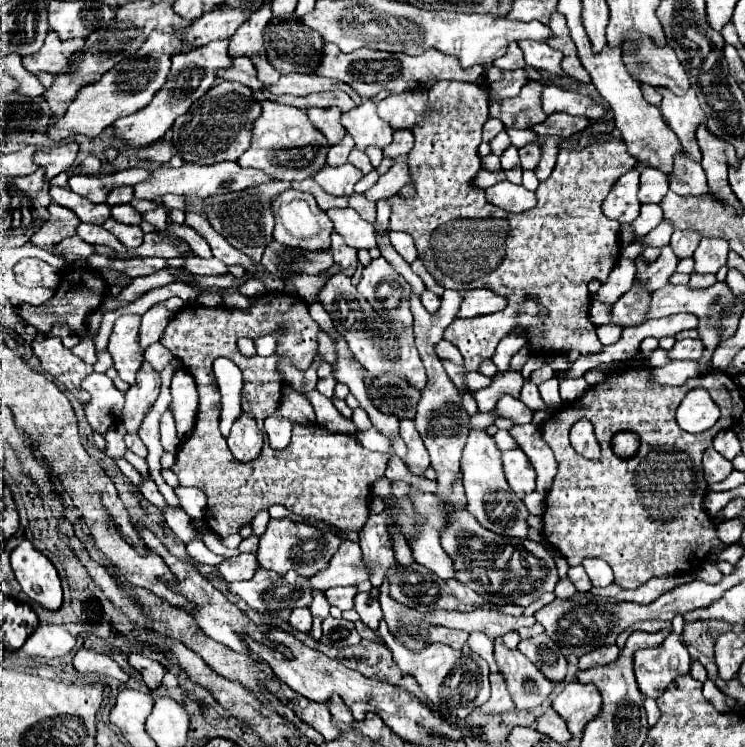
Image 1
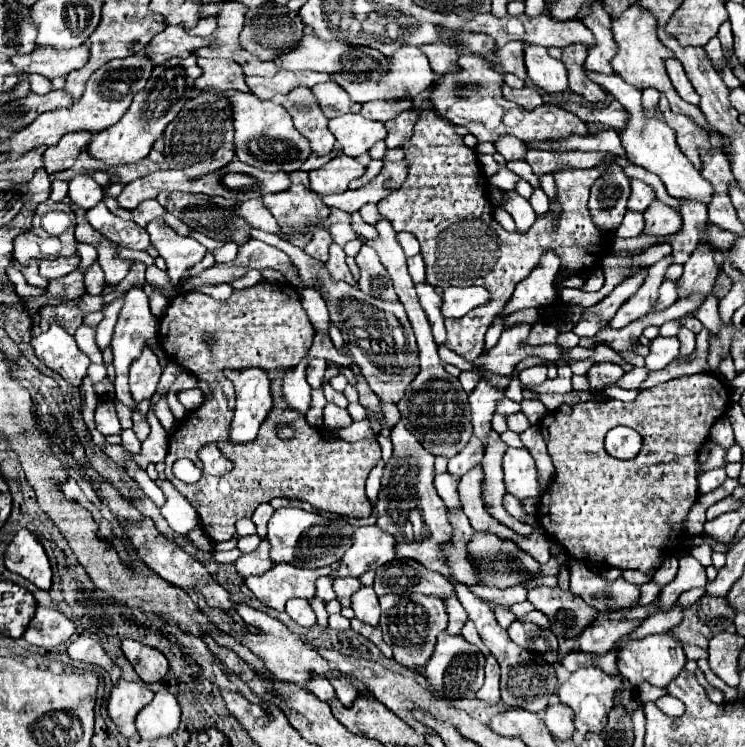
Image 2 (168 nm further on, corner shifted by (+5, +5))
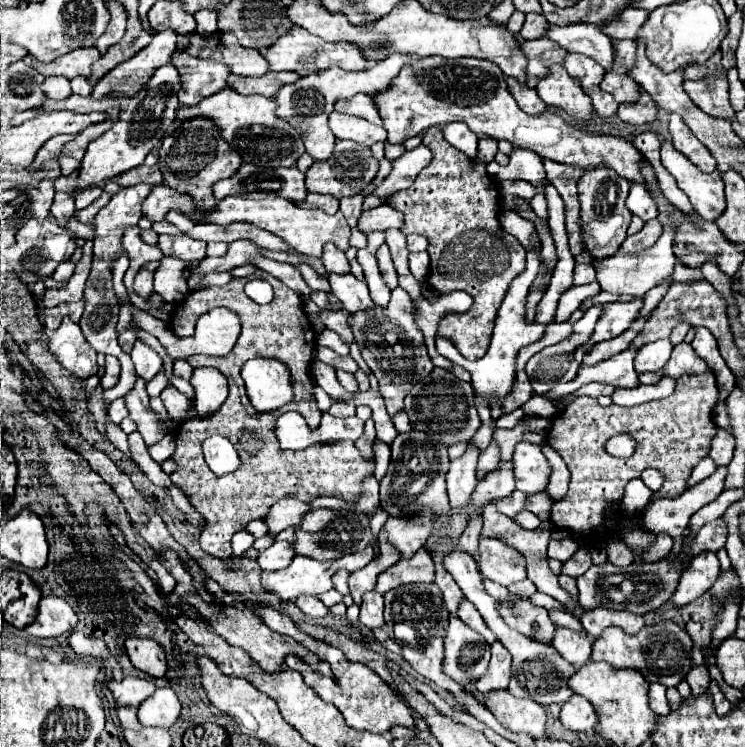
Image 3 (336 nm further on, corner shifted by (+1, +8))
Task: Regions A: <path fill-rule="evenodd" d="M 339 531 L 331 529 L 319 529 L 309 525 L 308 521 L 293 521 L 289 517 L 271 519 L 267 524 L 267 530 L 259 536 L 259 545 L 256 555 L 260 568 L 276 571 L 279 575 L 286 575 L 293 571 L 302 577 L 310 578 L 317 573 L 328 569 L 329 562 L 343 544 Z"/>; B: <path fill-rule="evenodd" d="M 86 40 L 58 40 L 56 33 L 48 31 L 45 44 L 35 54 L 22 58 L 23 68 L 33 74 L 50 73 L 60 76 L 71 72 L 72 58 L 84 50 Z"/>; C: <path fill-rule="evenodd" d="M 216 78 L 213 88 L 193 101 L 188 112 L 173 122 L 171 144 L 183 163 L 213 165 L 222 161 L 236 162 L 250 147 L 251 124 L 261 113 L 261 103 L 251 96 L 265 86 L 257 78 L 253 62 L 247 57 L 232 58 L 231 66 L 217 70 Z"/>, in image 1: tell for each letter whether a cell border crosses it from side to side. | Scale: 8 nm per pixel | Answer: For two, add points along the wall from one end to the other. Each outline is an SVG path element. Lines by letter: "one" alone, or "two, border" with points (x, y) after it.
A: one
B: one
C: two, border (217, 81), (220, 79), (232, 80), (243, 84), (253, 91)

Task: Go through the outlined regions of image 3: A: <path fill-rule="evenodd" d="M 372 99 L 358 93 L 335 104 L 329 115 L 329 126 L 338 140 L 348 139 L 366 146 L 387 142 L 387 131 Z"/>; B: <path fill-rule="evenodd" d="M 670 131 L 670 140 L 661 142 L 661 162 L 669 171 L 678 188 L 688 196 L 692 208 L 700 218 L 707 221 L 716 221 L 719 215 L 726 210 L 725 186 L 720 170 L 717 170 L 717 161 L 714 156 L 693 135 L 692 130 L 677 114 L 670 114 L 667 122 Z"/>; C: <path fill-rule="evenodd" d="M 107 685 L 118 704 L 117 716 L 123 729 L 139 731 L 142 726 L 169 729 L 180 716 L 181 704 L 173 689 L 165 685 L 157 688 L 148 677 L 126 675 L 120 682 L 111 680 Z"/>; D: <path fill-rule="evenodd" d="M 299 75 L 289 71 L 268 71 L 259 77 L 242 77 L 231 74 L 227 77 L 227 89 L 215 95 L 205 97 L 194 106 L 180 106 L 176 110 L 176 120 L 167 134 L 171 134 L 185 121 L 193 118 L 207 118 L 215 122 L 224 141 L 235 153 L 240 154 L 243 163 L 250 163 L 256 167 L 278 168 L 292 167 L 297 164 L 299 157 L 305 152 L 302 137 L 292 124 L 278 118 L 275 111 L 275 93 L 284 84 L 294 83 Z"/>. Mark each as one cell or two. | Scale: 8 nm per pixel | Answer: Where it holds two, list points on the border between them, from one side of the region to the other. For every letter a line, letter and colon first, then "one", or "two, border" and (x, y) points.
A: two, border (334, 109), (360, 116), (369, 122), (382, 126)
B: two, border (670, 140), (671, 144), (696, 167), (709, 173), (716, 170)
C: two, border (156, 687), (151, 695), (137, 708), (136, 715), (142, 725)
D: two, border (227, 88), (233, 88), (242, 94), (256, 93), (272, 98)

